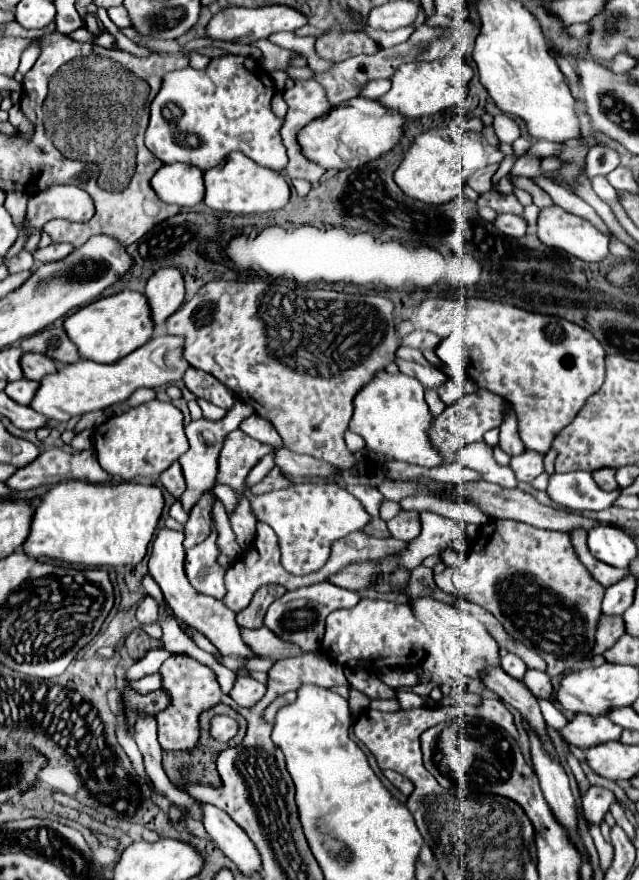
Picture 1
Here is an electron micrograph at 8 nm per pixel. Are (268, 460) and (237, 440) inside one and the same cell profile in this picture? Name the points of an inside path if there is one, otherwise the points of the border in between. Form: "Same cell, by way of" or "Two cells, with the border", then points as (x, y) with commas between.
Two cells, with the border (246, 490), (245, 480), (252, 467), (264, 455), (274, 451)

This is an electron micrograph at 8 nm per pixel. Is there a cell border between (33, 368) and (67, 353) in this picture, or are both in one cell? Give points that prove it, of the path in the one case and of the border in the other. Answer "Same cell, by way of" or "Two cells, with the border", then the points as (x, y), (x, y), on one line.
Two cells, with the border (23, 353), (43, 353), (45, 356), (52, 357), (52, 359), (56, 360), (57, 364), (60, 365)

